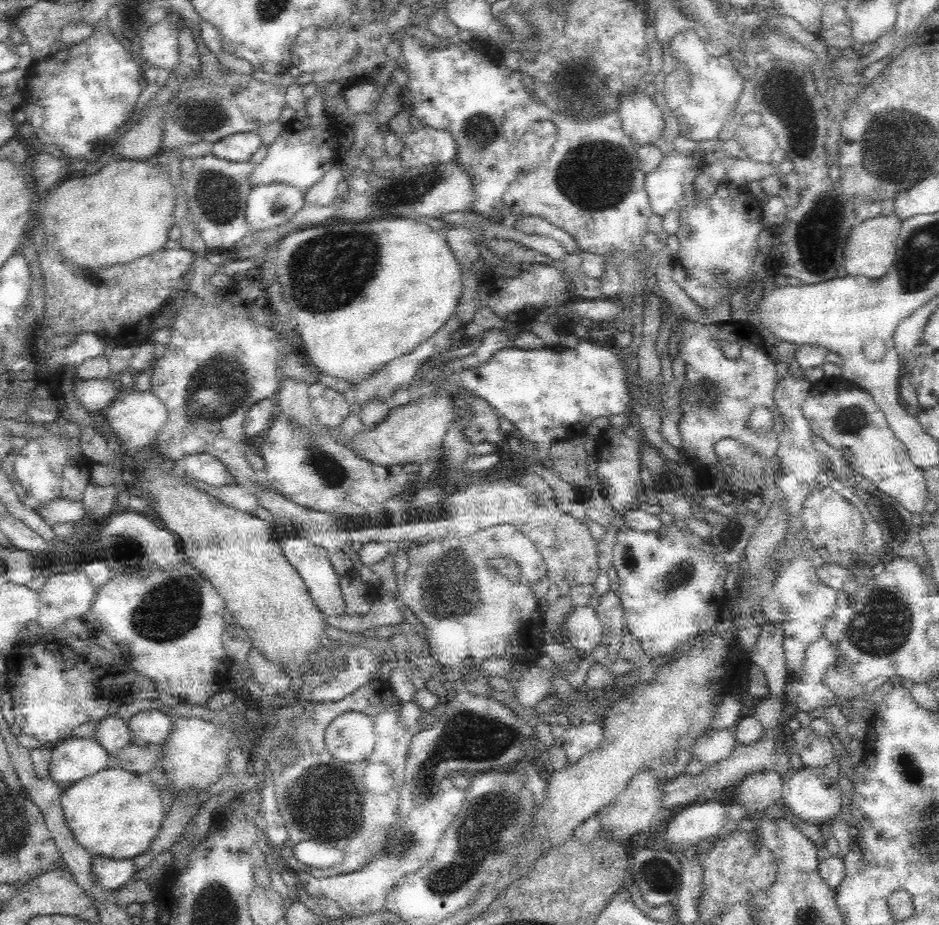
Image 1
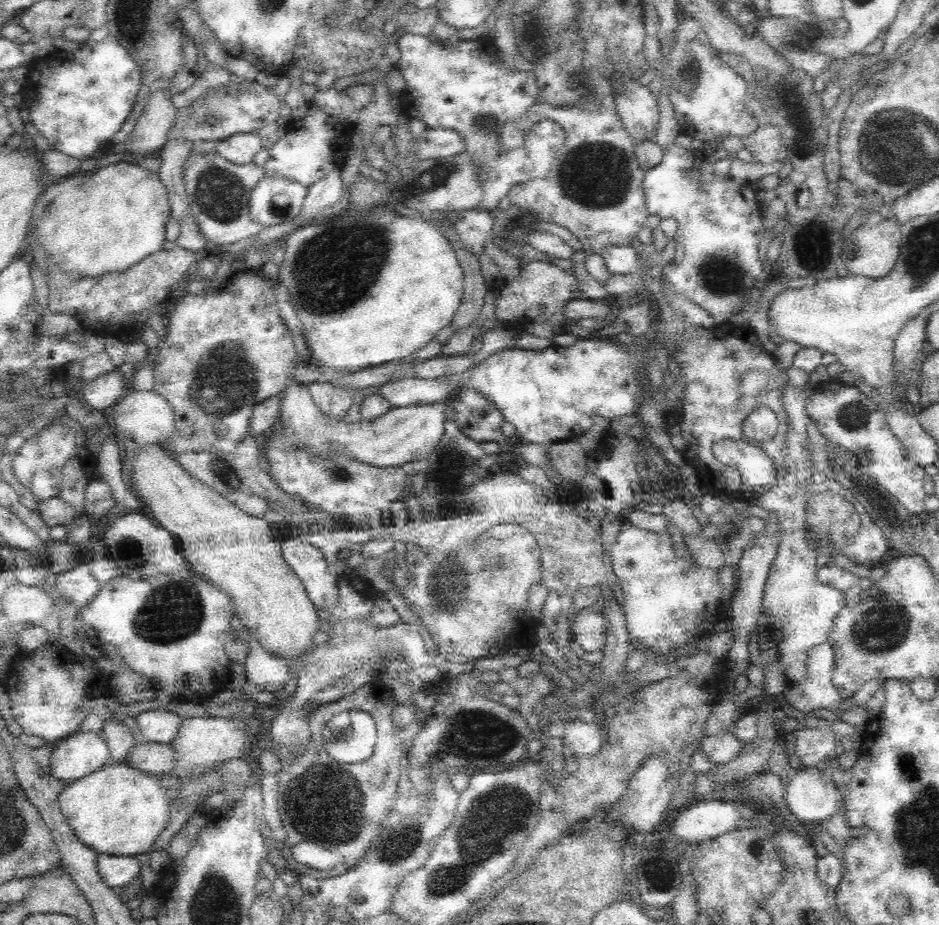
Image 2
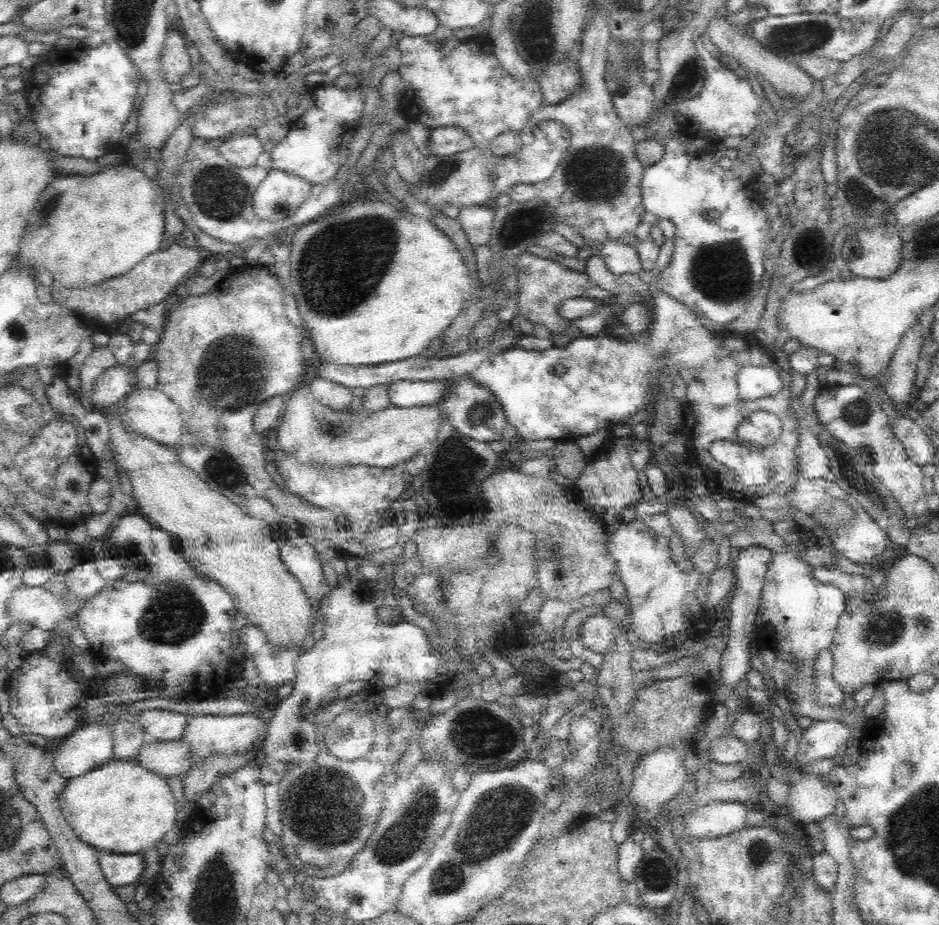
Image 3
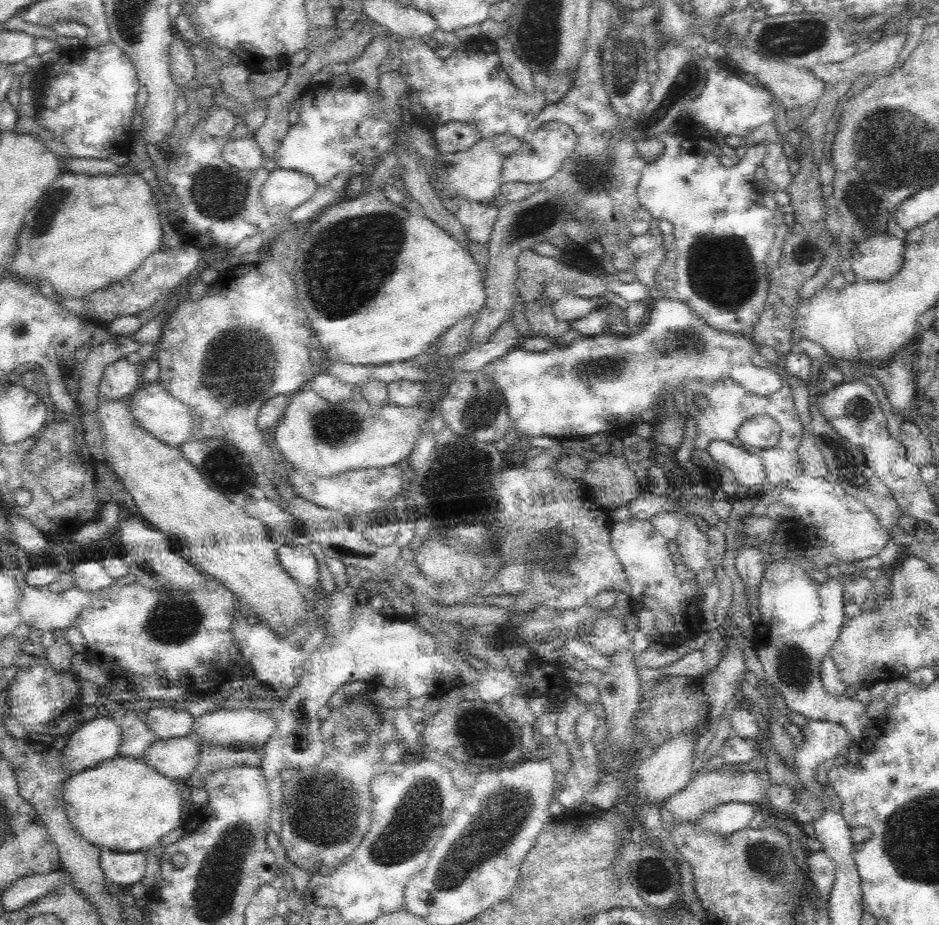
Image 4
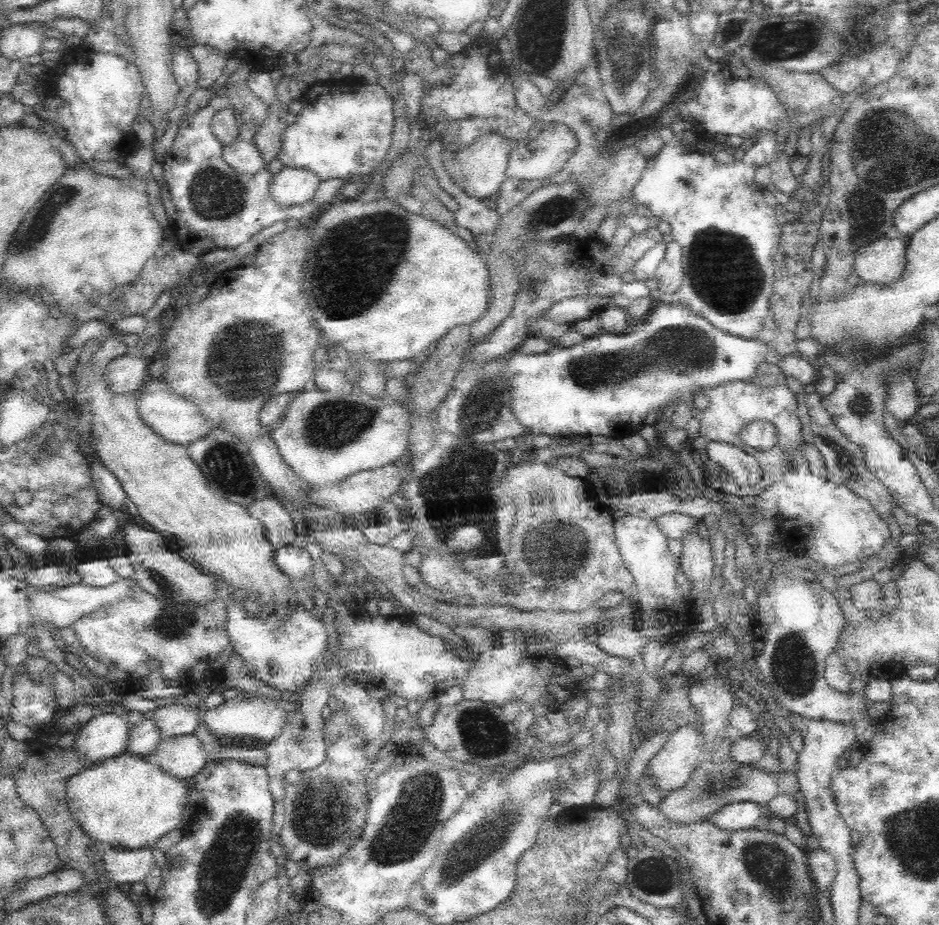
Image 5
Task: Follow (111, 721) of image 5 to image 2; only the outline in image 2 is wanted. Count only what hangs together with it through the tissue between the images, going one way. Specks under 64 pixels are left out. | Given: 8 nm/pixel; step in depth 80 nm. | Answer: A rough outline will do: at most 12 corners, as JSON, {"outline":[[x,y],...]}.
{"outline":[[78,730],[53,747],[49,770],[63,784],[110,762],[100,732]]}

